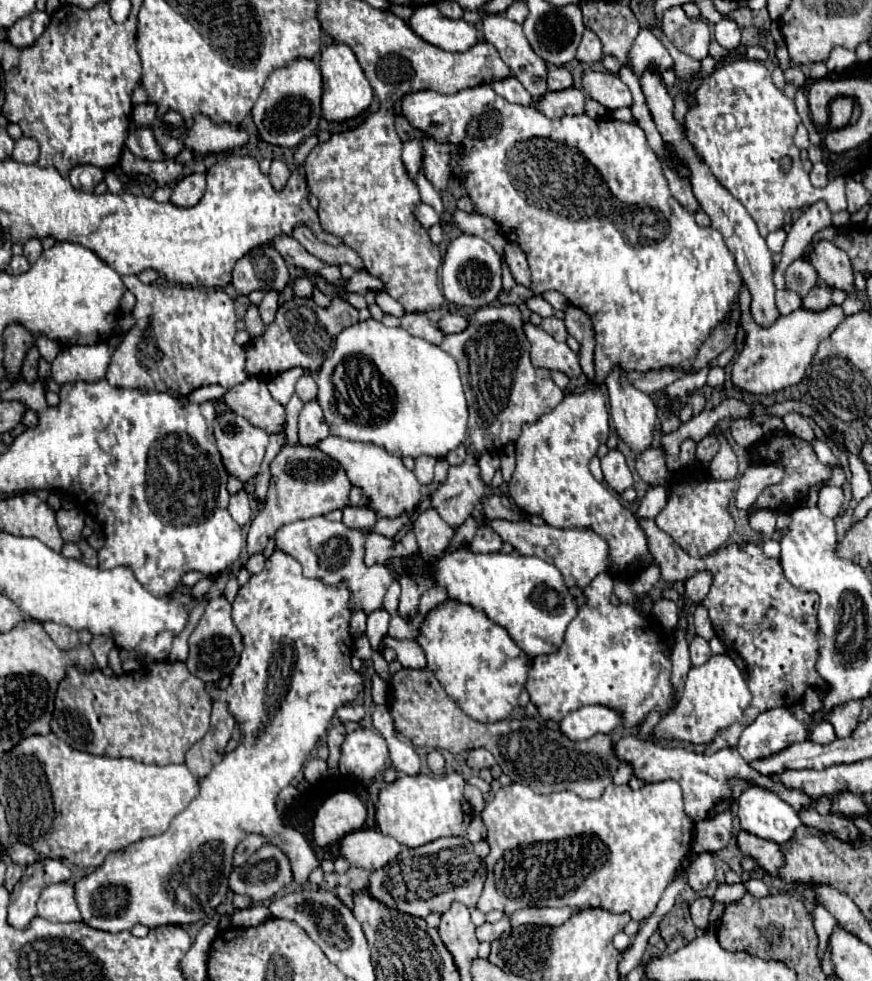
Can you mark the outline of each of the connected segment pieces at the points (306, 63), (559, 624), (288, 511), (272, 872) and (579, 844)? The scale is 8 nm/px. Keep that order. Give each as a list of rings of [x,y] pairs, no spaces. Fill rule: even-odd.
[[[309,59],[291,61],[283,69],[275,69],[257,103],[251,109],[253,123],[261,141],[277,147],[297,147],[317,129],[321,117],[321,73],[319,67]]]
[[[409,529],[405,533],[405,539],[399,541],[371,533],[367,535],[365,549],[365,563],[368,567],[375,563],[385,565],[393,571],[395,579],[399,579],[401,575],[431,577],[437,587],[447,591],[449,599],[485,613],[495,625],[503,627],[531,659],[555,653],[559,649],[567,623],[575,617],[577,611],[577,603],[569,595],[559,569],[539,557],[515,557],[507,553],[483,555],[463,547],[455,551],[447,549],[435,561],[429,561],[425,565],[413,529]]]
[[[285,445],[271,463],[271,485],[265,499],[265,507],[253,519],[247,533],[249,555],[261,553],[267,545],[267,539],[273,537],[283,523],[309,519],[315,515],[325,515],[329,511],[347,507],[349,491],[351,491],[351,481],[347,479],[347,473],[339,461],[331,459],[329,455],[313,447]]]
[[[263,845],[251,859],[231,871],[229,887],[233,893],[249,895],[255,903],[271,899],[293,881],[289,857],[277,845]]]
[[[661,781],[661,783],[651,783],[645,785],[637,791],[633,791],[629,785],[609,785],[607,791],[599,799],[583,799],[575,795],[573,791],[561,791],[561,793],[551,793],[551,795],[537,795],[531,791],[527,785],[511,783],[507,787],[501,787],[495,797],[487,803],[487,807],[481,813],[483,823],[487,827],[487,841],[491,845],[491,853],[487,855],[487,881],[481,893],[481,899],[477,901],[477,909],[483,913],[489,913],[491,909],[503,911],[505,915],[511,915],[513,911],[525,909],[525,907],[579,907],[579,909],[589,909],[589,907],[601,907],[607,909],[607,905],[627,905],[627,911],[633,921],[645,921],[657,907],[663,891],[667,885],[677,877],[677,873],[683,869],[685,859],[691,853],[691,839],[693,839],[693,827],[695,823],[683,809],[683,795],[681,787],[675,781]]]

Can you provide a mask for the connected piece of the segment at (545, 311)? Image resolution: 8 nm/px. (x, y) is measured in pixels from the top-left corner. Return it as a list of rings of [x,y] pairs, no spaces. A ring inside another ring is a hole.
[[[535,295],[527,301],[527,307],[533,311],[533,313],[539,313],[541,317],[553,317],[553,307],[541,297],[541,295]]]

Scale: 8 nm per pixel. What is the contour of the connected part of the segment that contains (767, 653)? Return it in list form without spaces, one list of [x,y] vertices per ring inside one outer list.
[[[641,521],[641,527],[647,535],[653,563],[657,567],[661,565],[661,579],[685,581],[699,571],[713,573],[711,591],[701,605],[707,607],[717,637],[743,657],[751,675],[749,691],[753,699],[745,709],[743,719],[727,729],[721,729],[707,745],[707,753],[735,747],[741,731],[751,725],[759,713],[801,703],[809,687],[817,687],[821,691],[829,689],[827,681],[815,669],[819,657],[819,595],[793,587],[785,579],[779,559],[765,557],[763,549],[757,543],[723,545],[709,557],[695,559],[687,555],[653,521]]]

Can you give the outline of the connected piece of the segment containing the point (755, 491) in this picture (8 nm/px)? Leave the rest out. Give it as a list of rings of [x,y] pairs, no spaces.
[[[751,465],[741,481],[739,481],[739,489],[737,489],[737,497],[735,497],[735,505],[739,509],[751,509],[751,505],[757,501],[757,497],[771,485],[777,485],[783,481],[785,475],[785,467],[783,465]]]

